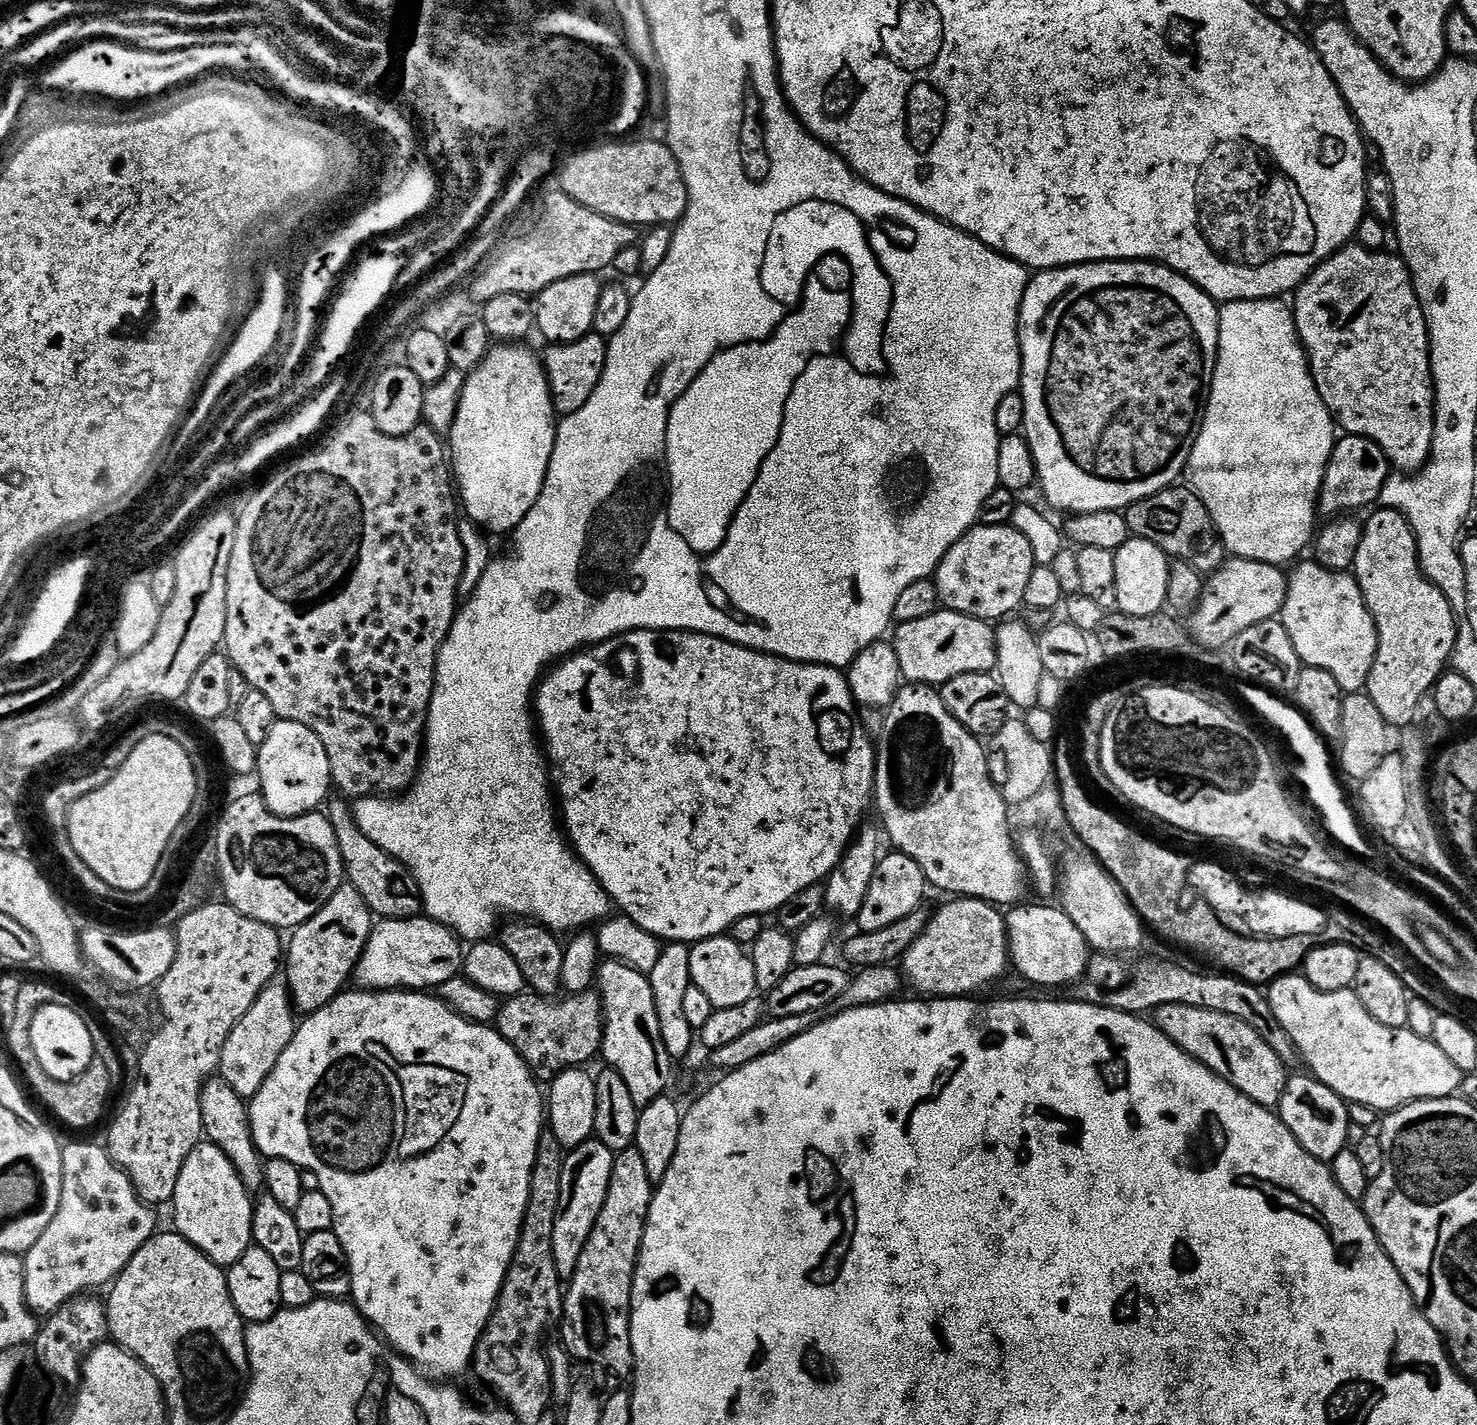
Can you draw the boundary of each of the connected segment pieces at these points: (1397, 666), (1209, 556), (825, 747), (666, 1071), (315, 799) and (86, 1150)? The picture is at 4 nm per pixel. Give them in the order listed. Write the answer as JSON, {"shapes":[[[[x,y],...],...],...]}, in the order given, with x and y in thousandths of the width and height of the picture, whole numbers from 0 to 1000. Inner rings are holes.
{"shapes":[[[[932,356],[929,361],[926,366],[925,364],[923,366],[922,380],[919,380],[919,389],[915,397],[915,401],[922,414],[922,420],[933,442],[933,459],[928,470],[925,485],[930,495],[933,495],[936,504],[938,504],[940,509],[945,510],[946,508],[946,512],[950,512],[958,506],[956,505],[958,504],[961,493],[965,491],[972,482],[973,477],[981,468],[983,457],[986,455],[987,439],[986,429],[982,425],[979,417],[976,417],[974,411],[971,411],[964,405],[955,366],[952,366],[951,361],[944,359],[943,356]]],[[[799,342],[787,342],[784,347],[779,347],[779,349],[768,352],[762,358],[764,373],[766,376],[781,380],[790,390],[805,395],[813,403],[824,401],[830,392],[829,381],[823,374],[817,355],[814,355],[806,342]]],[[[462,442],[422,444],[421,446],[417,446],[414,449],[409,449],[405,453],[384,461],[381,465],[377,465],[366,476],[362,486],[362,502],[364,506],[364,514],[370,523],[373,538],[375,540],[375,556],[378,559],[378,572],[381,576],[385,592],[387,593],[387,597],[395,604],[397,608],[405,616],[407,622],[412,625],[412,632],[415,635],[420,634],[419,639],[422,642],[432,647],[432,650],[435,650],[435,653],[443,655],[448,661],[457,661],[468,664],[478,658],[491,656],[496,652],[497,647],[500,647],[500,644],[503,643],[519,644],[520,640],[527,641],[528,637],[532,636],[532,633],[535,633],[535,630],[538,630],[540,627],[543,627],[543,625],[561,617],[577,592],[578,585],[581,581],[580,578],[587,571],[588,567],[589,570],[589,565],[592,561],[593,525],[590,517],[586,515],[585,507],[583,507],[581,502],[581,495],[574,481],[574,475],[569,469],[561,469],[558,466],[542,466],[539,463],[531,463],[529,460],[521,460],[519,458],[512,458],[510,455],[503,455],[485,446],[479,446],[475,444],[464,444]]],[[[412,672],[406,677],[405,695],[409,703],[408,746],[421,754],[421,759],[427,762],[427,771],[429,771],[431,778],[434,779],[453,766],[456,749],[451,731],[448,731],[443,695],[437,683],[429,681],[421,674]]],[[[188,505],[180,521],[175,523],[175,545],[175,558],[179,559],[179,565],[186,573],[206,573],[208,570],[215,569],[223,561],[226,553],[221,524],[218,524],[213,512],[196,505]]],[[[54,800],[52,803],[44,802],[42,806],[42,841],[39,844],[39,852],[37,852],[34,860],[31,860],[31,864],[28,865],[28,869],[26,869],[26,872],[23,872],[23,874],[16,882],[16,885],[16,907],[18,908],[18,914],[22,921],[35,922],[39,921],[45,914],[47,914],[51,909],[56,909],[62,907],[63,905],[68,905],[71,902],[75,902],[79,896],[83,893],[84,890],[88,886],[88,883],[91,883],[91,880],[93,880],[93,877],[96,877],[96,874],[104,867],[106,867],[106,853],[104,846],[97,844],[94,838],[91,835],[89,827],[76,815],[76,811],[73,808],[72,805],[70,802],[59,803],[58,801]]]]}

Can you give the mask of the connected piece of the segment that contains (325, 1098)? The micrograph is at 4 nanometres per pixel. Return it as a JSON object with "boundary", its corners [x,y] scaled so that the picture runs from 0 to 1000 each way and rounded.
{"boundary":[[[234,695],[231,696],[221,706],[218,706],[213,711],[206,712],[202,716],[196,734],[194,734],[194,737],[191,737],[191,742],[188,742],[188,748],[186,748],[186,751],[183,751],[180,759],[177,759],[177,765],[175,765],[175,768],[168,775],[168,784],[171,788],[171,798],[173,802],[173,806],[176,808],[177,812],[181,814],[199,815],[199,818],[202,818],[205,822],[215,824],[216,836],[221,838],[221,841],[223,841],[223,846],[226,846],[226,855],[227,855],[226,864],[229,872],[232,872],[232,877],[234,877],[234,883],[237,886],[237,897],[238,898],[238,914],[240,915],[241,919],[246,922],[247,926],[257,935],[260,942],[264,946],[267,946],[271,952],[279,955],[280,957],[288,961],[290,964],[296,963],[296,964],[292,964],[296,966],[306,967],[303,966],[311,966],[316,960],[318,962],[320,959],[321,952],[325,945],[325,940],[327,939],[328,934],[330,933],[332,925],[334,922],[336,914],[340,905],[340,900],[343,900],[343,894],[345,891],[349,875],[352,871],[353,858],[356,855],[356,846],[359,844],[359,829],[362,824],[364,801],[366,801],[366,797],[370,794],[370,769],[363,756],[360,754],[360,751],[358,749],[357,746],[352,742],[351,737],[348,737],[348,734],[345,734],[345,731],[343,731],[343,728],[340,728],[340,726],[336,724],[335,721],[330,719],[322,719],[316,714],[313,714],[301,702],[299,702],[297,698],[290,698],[287,695],[271,695],[270,696],[240,695]]]}

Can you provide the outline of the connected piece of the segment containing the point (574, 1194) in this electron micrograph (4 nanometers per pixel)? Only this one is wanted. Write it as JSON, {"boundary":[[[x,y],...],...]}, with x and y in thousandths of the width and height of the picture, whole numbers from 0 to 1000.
{"boundary":[[[403,799],[383,811],[381,838],[375,858],[375,888],[380,899],[387,898],[389,891],[391,891],[391,883],[394,883],[394,877],[397,877],[397,869],[399,869],[405,852],[408,852],[408,844],[410,844],[410,835],[413,835],[413,824],[416,824],[416,815],[417,809]]]}

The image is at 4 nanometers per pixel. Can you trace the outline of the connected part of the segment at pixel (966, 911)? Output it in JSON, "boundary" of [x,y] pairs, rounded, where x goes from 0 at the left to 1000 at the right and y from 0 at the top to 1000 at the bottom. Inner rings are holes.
{"boundary":[[[659,629],[645,630],[643,632],[643,634],[634,639],[634,643],[632,640],[622,661],[619,661],[619,664],[616,664],[616,667],[613,667],[611,672],[611,682],[614,690],[615,688],[626,700],[655,700],[664,698],[661,696],[665,695],[668,691],[677,687],[679,688],[684,679],[680,641],[675,635],[670,634],[668,632],[661,632]]]}

